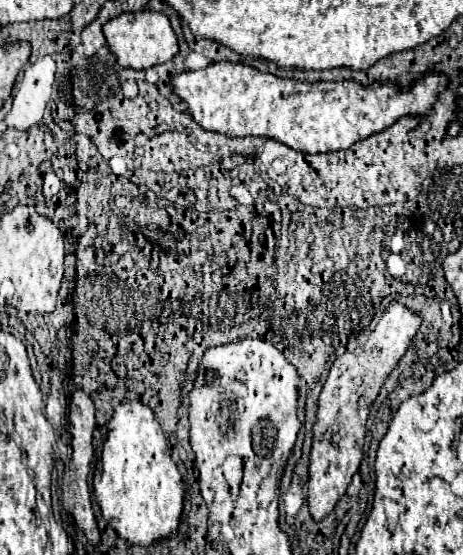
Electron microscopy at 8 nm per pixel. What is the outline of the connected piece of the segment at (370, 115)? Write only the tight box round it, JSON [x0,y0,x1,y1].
[171,62,447,154]

